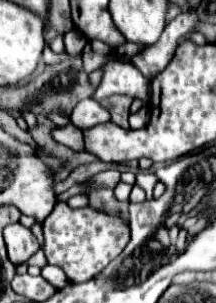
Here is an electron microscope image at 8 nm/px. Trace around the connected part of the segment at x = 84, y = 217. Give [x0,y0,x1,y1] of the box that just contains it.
[43,203,129,283]

